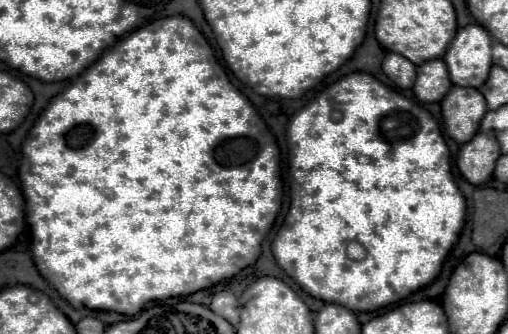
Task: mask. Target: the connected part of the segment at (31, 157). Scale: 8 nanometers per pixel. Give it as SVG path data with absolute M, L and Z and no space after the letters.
M169 16L169 18L159 18L159 20L153 20L137 30L133 30L131 34L127 34L123 40L119 40L111 50L107 50L93 66L89 66L81 76L78 76L73 80L73 83L67 90L63 90L61 94L57 94L49 108L41 114L39 122L29 130L27 138L22 148L22 160L19 166L19 180L21 180L21 188L23 188L23 196L25 196L25 218L27 218L27 224L31 228L31 234L33 234L33 260L41 272L41 276L45 280L49 280L57 292L69 300L69 304L73 306L79 306L79 302L91 310L113 310L113 312L121 312L121 314L127 314L127 316L138 315L143 309L145 304L152 300L163 300L163 298L175 298L175 296L187 296L187 294L193 294L193 292L199 292L199 290L205 290L205 288L211 288L213 284L221 282L221 280L227 280L231 276L235 276L237 272L241 272L243 268L251 266L259 254L261 254L261 242L263 238L267 236L277 212L279 212L279 206L281 206L281 192L282 184L279 172L279 150L275 140L273 140L273 134L267 130L265 122L255 114L255 108L253 104L229 82L225 70L219 66L219 62L215 60L215 54L213 54L213 48L209 46L209 42L205 40L205 36L195 28L195 24L185 18L185 16Z

